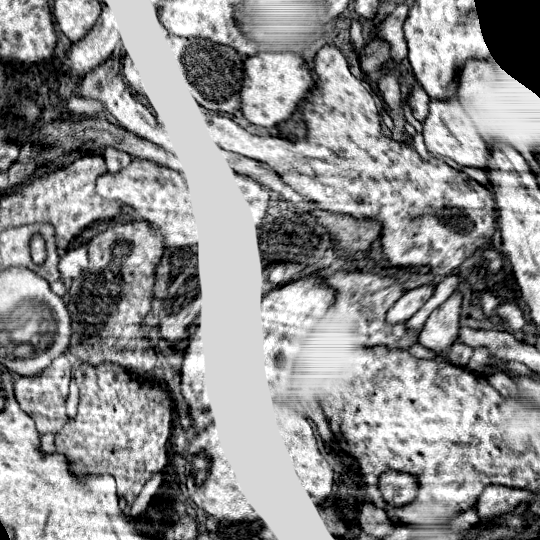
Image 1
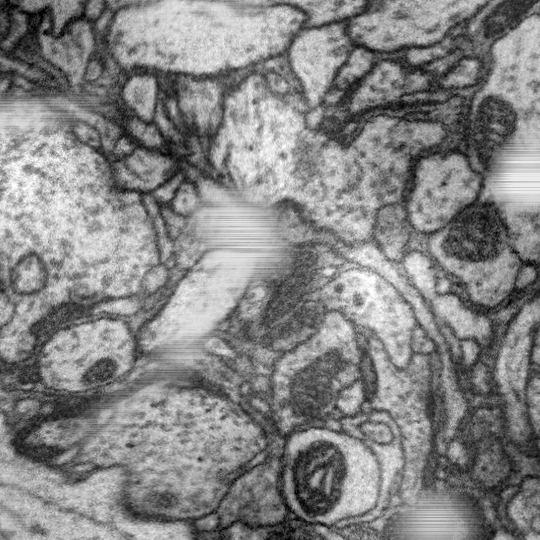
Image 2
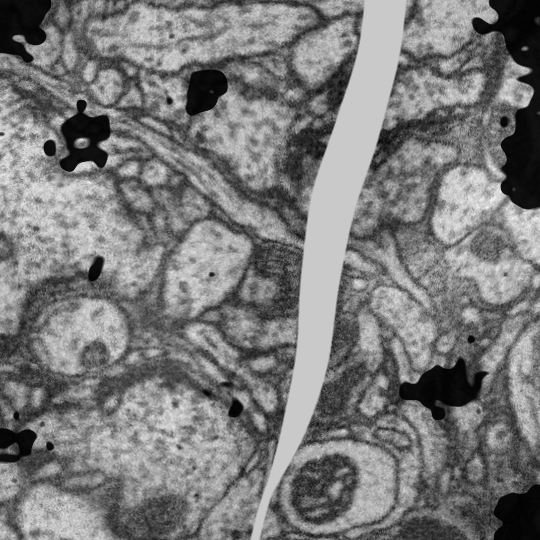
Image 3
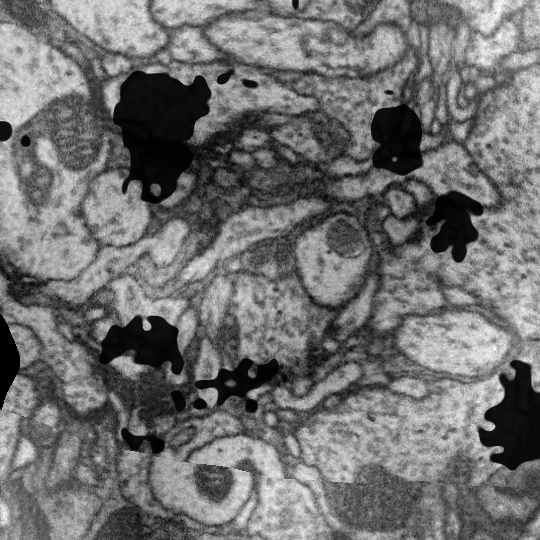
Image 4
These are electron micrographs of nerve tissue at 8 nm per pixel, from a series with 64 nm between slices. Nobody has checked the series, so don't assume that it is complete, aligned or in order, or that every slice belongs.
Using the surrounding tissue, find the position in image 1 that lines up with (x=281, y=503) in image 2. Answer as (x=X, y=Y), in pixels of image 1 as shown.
(x=26, y=379)

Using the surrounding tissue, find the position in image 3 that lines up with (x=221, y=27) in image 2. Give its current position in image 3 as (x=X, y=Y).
(x=187, y=30)

